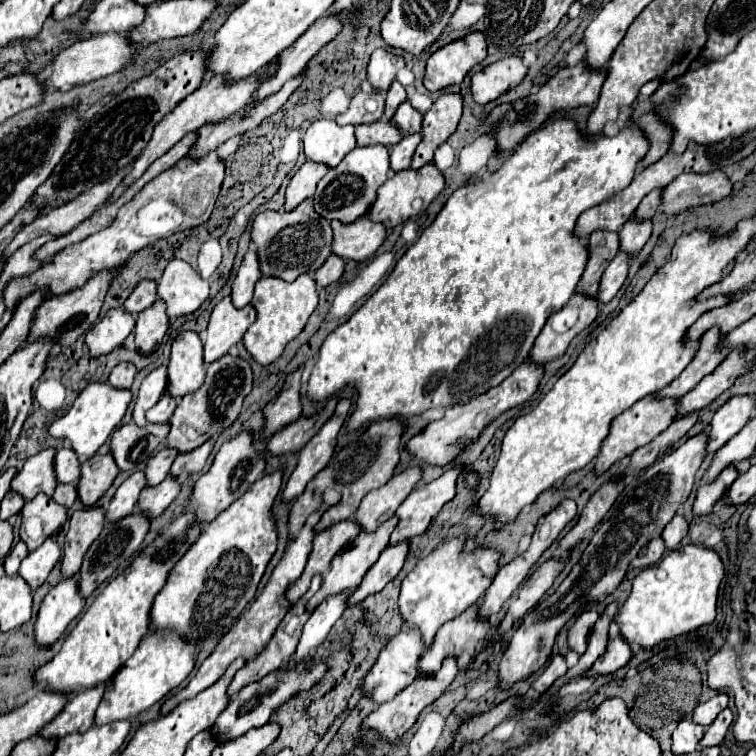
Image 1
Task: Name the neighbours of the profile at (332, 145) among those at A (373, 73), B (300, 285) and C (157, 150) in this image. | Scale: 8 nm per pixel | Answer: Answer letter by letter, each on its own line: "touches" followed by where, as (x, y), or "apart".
A: apart
B: apart
C: apart

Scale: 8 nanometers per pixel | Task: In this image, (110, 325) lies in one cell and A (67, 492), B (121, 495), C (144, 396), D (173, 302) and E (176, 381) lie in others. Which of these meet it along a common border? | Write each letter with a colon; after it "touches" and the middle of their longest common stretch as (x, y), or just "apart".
A: apart
B: apart
C: apart
D: apart
E: apart

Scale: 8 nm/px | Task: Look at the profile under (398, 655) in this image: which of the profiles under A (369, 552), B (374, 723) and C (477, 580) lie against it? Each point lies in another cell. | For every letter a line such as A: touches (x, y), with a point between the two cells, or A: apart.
A: apart
B: touches (398, 692)
C: touches (418, 631)

